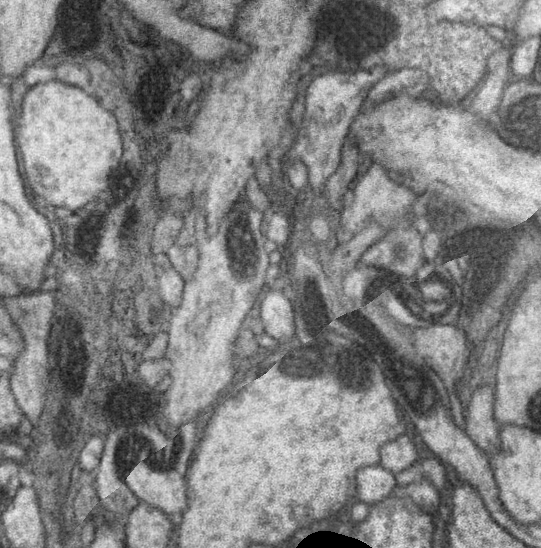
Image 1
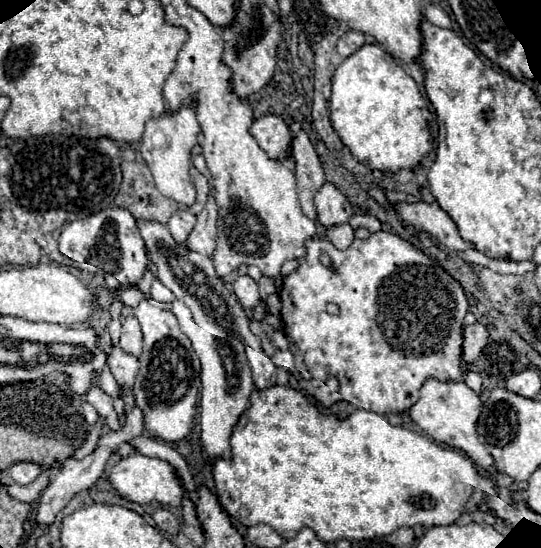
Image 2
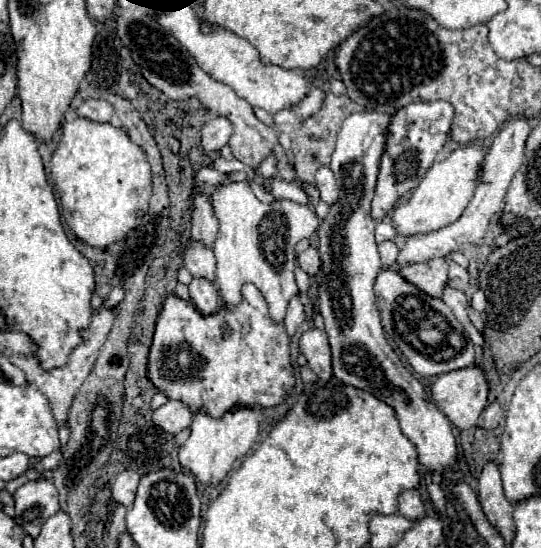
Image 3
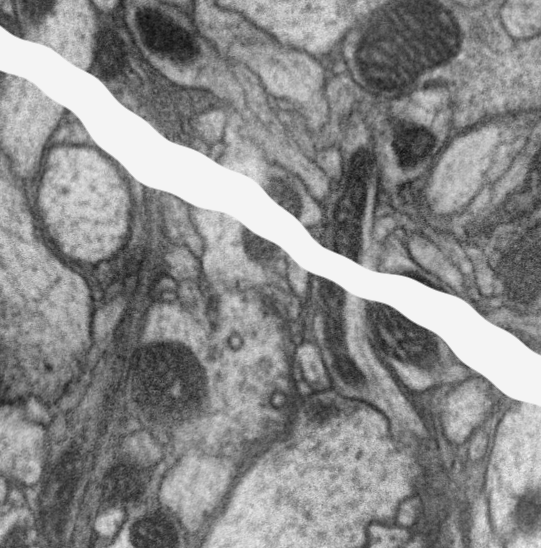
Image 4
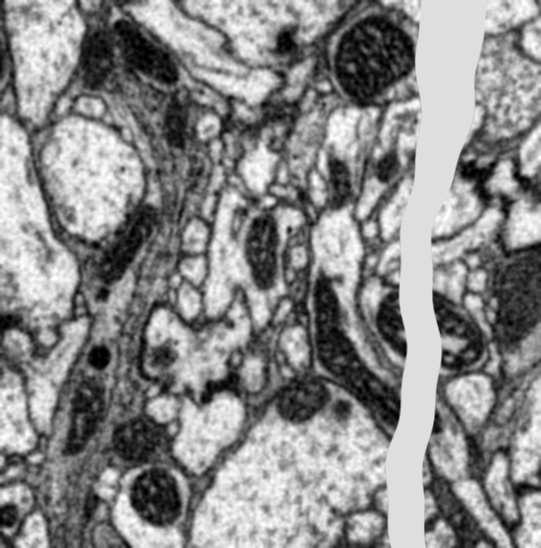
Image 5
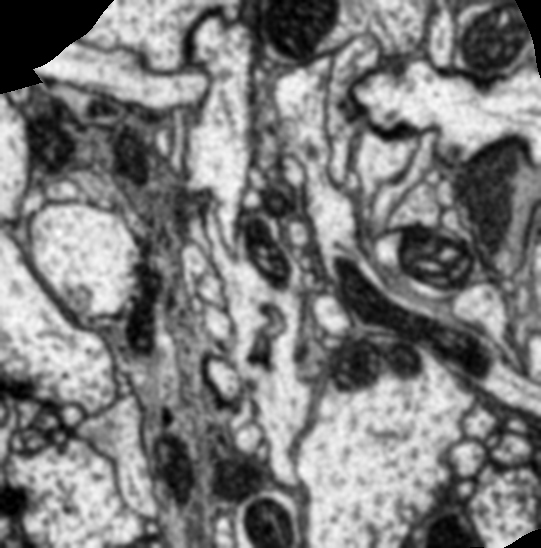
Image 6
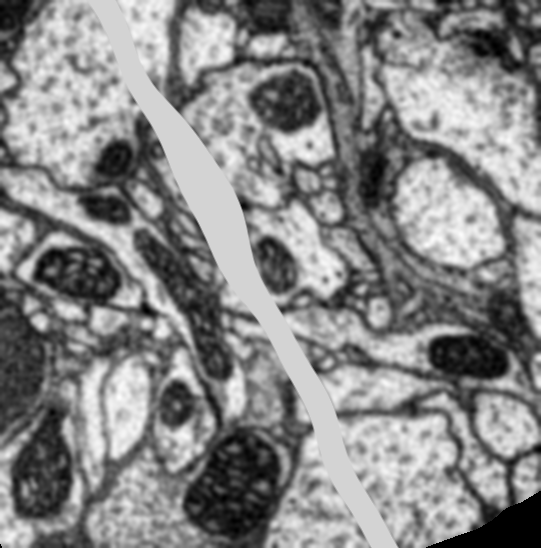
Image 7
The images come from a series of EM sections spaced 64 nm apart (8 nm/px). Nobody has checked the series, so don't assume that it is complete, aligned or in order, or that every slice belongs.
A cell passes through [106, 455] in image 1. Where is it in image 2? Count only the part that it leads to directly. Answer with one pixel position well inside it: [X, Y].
[519, 435]

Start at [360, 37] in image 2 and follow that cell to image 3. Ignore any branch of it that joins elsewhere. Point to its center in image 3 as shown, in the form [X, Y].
[99, 110]

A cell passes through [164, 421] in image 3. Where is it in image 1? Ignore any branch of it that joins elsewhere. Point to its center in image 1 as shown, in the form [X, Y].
[153, 371]

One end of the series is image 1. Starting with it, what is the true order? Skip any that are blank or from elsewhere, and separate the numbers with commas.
1, 6, 5, 3, 7, 4, 2

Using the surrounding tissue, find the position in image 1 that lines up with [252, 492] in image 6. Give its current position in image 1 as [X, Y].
[131, 427]

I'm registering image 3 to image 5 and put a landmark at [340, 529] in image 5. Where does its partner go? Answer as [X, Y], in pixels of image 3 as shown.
[365, 532]

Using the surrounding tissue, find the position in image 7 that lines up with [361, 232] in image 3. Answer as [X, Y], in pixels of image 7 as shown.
[179, 320]

